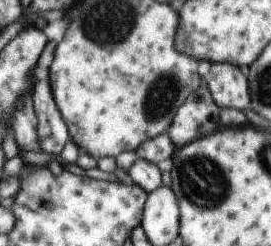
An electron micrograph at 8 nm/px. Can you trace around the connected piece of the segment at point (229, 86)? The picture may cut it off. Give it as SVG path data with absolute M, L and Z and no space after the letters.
M212 63L206 85L220 108L243 111L250 107L249 80L240 67L230 63Z

